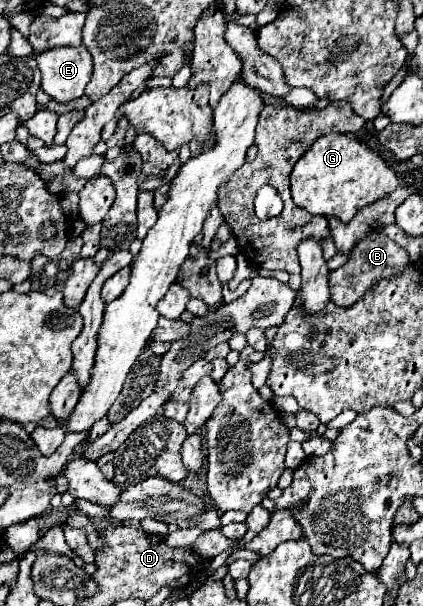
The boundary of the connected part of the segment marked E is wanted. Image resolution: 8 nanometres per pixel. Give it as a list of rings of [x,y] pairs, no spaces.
[[[85,46],[53,48],[35,54],[41,70],[41,88],[57,102],[69,102],[83,96],[93,72],[93,58]]]

